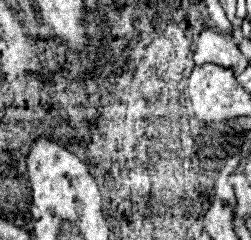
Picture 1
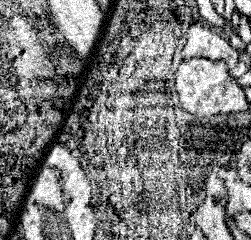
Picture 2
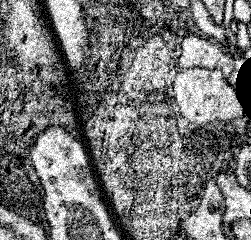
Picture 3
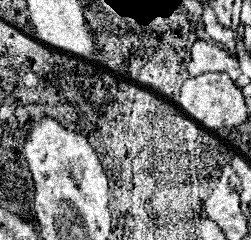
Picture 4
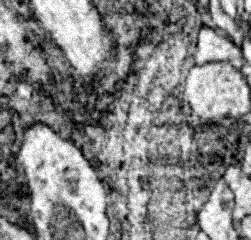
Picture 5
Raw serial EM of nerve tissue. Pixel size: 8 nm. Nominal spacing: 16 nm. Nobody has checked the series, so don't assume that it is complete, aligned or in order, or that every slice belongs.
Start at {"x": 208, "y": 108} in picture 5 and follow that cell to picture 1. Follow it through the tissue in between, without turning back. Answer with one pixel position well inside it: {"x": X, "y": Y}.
{"x": 216, "y": 96}

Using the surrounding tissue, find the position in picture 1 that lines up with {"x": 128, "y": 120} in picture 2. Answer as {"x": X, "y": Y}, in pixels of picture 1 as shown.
{"x": 141, "y": 127}

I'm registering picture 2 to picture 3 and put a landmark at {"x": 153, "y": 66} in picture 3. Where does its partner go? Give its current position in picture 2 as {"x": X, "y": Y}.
{"x": 156, "y": 54}

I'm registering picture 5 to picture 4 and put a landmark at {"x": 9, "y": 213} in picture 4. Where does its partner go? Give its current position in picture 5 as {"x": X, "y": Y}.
{"x": 5, "y": 221}

